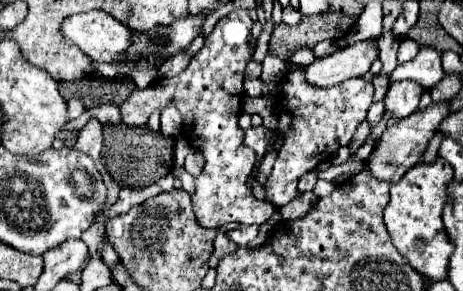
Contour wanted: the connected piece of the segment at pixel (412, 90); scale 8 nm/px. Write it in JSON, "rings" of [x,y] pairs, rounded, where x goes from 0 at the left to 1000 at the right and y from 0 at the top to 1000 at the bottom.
{"rings":[[[886,275],[847,282],[834,316],[834,337],[829,337],[834,385],[842,385],[847,405],[860,405],[860,412],[877,405],[894,378],[903,378],[911,316],[916,316],[916,302],[898,282],[886,282]]]}

